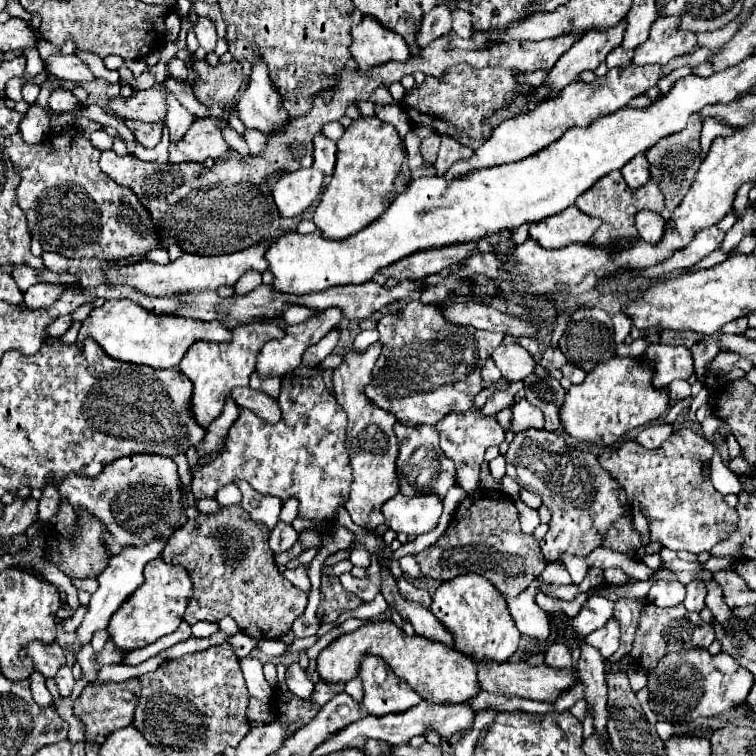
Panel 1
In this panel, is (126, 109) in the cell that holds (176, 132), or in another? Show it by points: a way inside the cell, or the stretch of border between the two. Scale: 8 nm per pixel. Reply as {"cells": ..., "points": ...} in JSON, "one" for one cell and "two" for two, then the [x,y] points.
{"cells":"two","points":[[156,87],[160,87],[163,90],[164,96],[167,100],[167,114],[165,120],[163,121]]}

